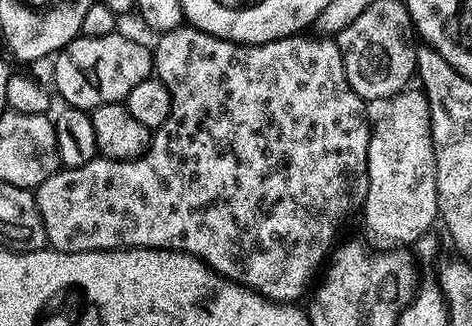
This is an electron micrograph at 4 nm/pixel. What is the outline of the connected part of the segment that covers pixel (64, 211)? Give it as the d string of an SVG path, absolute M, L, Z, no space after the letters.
M181 25L171 31L159 34L157 36L158 44L153 44L152 54L154 56L154 71L157 78L162 80L162 83L170 91L170 100L172 101L172 109L168 121L164 121L162 127L157 128L153 132L150 140L150 145L147 148L145 155L139 159L103 159L95 157L88 161L87 164L79 167L67 167L59 169L52 177L48 177L48 181L44 181L34 191L34 200L40 209L40 217L44 221L44 229L46 230L47 244L53 250L63 251L64 253L84 253L85 251L117 251L124 247L164 247L172 251L187 251L189 255L197 255L205 263L209 264L214 271L219 271L225 275L227 279L233 279L235 282L243 284L261 295L265 295L268 299L273 299L279 302L298 301L298 298L306 291L306 286L310 283L310 278L314 274L319 274L320 268L327 262L328 256L331 254L332 248L335 246L334 234L338 231L338 226L353 213L359 210L360 201L364 200L369 189L369 167L368 153L369 141L371 135L372 123L366 119L367 104L359 95L352 89L352 85L348 85L348 77L344 69L344 61L342 54L338 48L337 42L330 37L313 37L314 39L302 39L306 37L291 37L289 39L274 39L271 43L260 43L251 45L248 43L234 43L230 39L221 39L215 35L209 35L203 31L198 31L189 25Z

